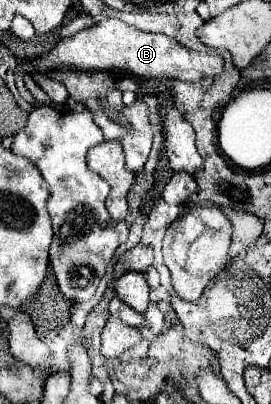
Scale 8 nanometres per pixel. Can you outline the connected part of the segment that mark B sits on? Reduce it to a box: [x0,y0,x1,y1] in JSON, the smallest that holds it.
[37,19,223,83]

